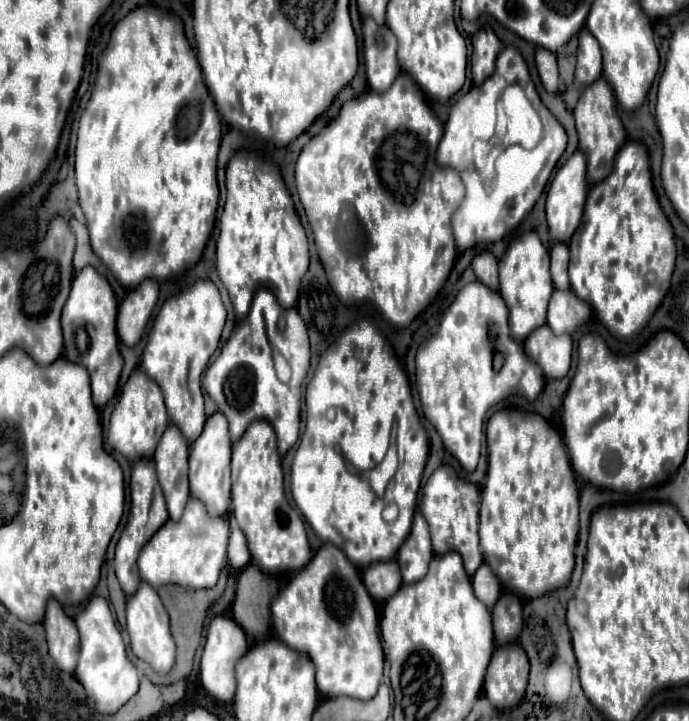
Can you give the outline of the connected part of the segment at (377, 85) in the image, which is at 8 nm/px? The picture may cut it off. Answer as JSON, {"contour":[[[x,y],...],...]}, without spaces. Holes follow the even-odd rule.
{"contour":[[[363,20],[363,42],[365,42],[365,66],[367,66],[367,80],[371,90],[385,92],[395,76],[399,74],[399,62],[395,56],[397,40],[389,30],[383,30],[375,24],[375,20]],[[381,36],[383,44],[377,44],[375,38]]]}

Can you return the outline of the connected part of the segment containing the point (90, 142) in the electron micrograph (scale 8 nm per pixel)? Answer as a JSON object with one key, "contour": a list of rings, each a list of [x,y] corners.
{"contour":[[[139,6],[139,8],[131,10],[113,28],[109,44],[103,50],[103,54],[99,56],[97,80],[95,80],[91,98],[89,98],[85,110],[83,110],[83,116],[79,120],[77,148],[75,150],[75,178],[78,198],[81,208],[83,208],[83,214],[85,214],[85,220],[87,220],[93,252],[101,258],[101,262],[113,272],[113,276],[123,286],[135,288],[145,278],[167,278],[169,274],[185,268],[185,264],[191,262],[195,256],[197,256],[197,260],[201,258],[203,248],[205,248],[205,244],[209,240],[209,234],[213,230],[213,224],[215,224],[215,210],[217,210],[219,202],[219,188],[217,176],[215,176],[219,142],[221,142],[221,118],[217,114],[215,102],[211,100],[211,94],[207,92],[205,82],[203,82],[203,72],[199,68],[197,54],[185,38],[183,20],[177,14],[163,12],[155,6]]]}

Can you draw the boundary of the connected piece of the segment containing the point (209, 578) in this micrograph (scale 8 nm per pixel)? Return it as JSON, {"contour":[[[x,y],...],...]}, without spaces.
{"contour":[[[191,496],[181,520],[167,520],[139,554],[139,574],[153,588],[163,584],[181,584],[189,588],[213,588],[221,570],[227,566],[229,520],[225,516],[211,516],[205,504]]]}

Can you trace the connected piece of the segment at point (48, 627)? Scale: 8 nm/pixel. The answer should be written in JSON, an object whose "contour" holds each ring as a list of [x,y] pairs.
{"contour":[[[51,598],[43,618],[51,658],[63,672],[73,672],[79,656],[79,632],[75,622],[63,612],[61,604]]]}

